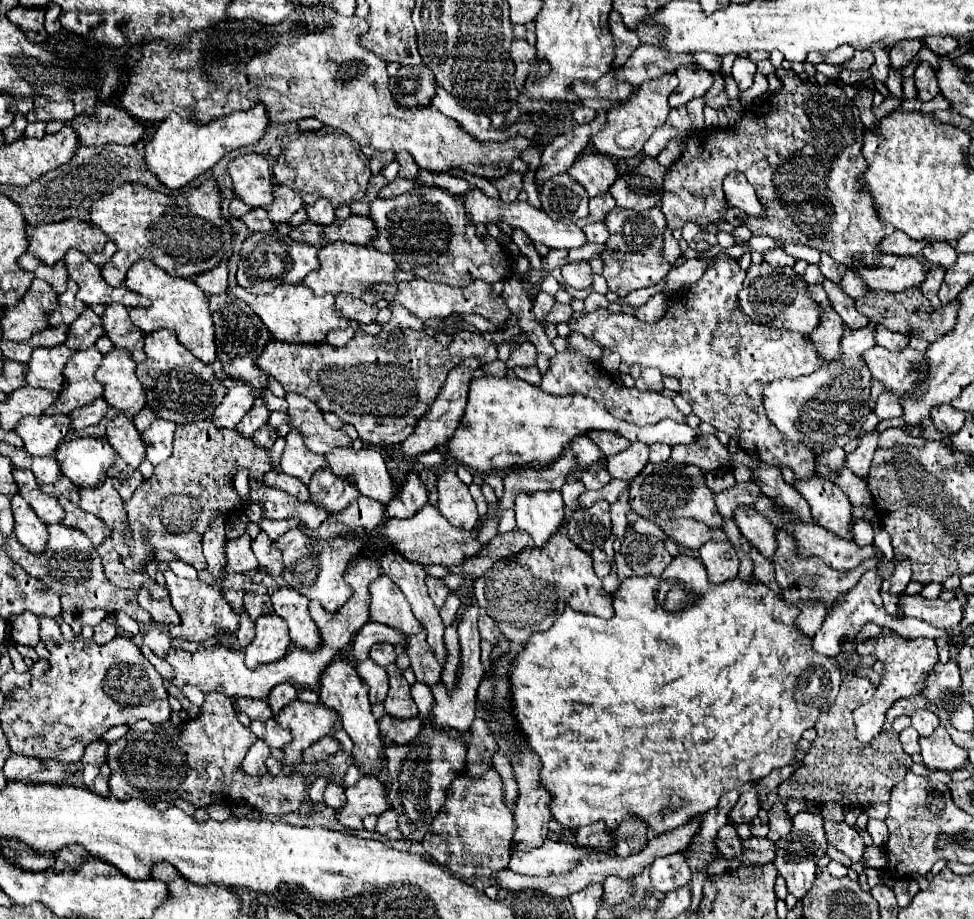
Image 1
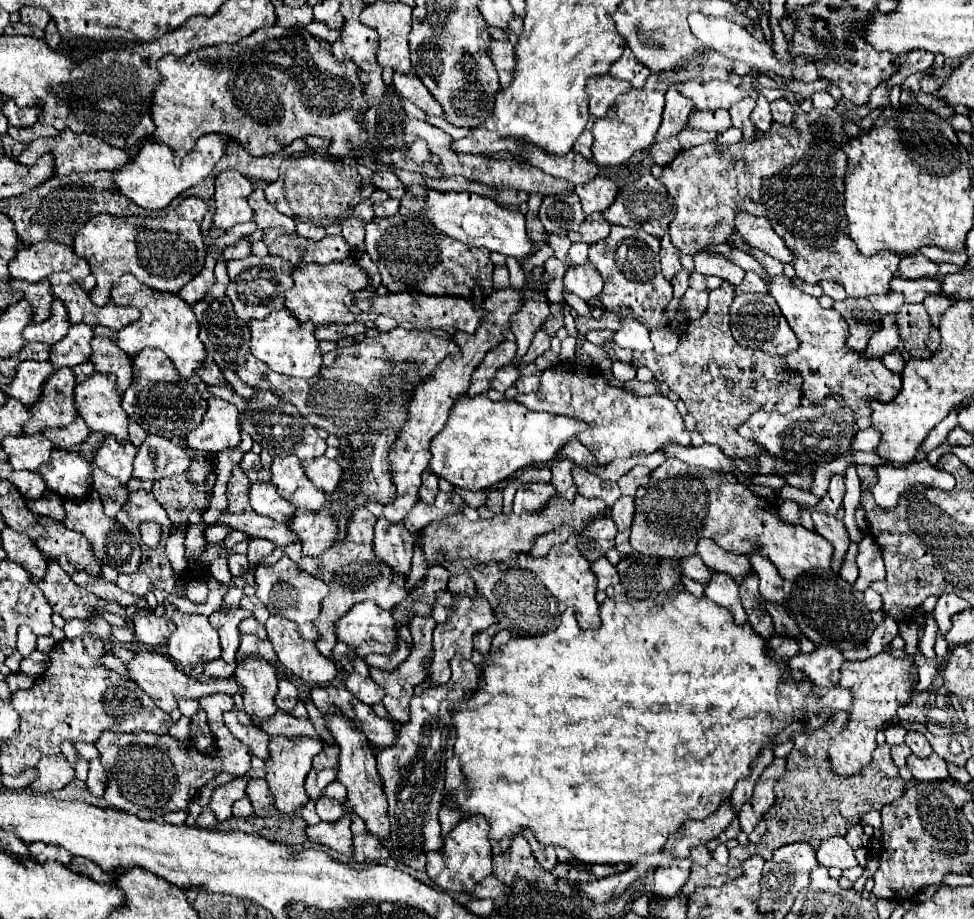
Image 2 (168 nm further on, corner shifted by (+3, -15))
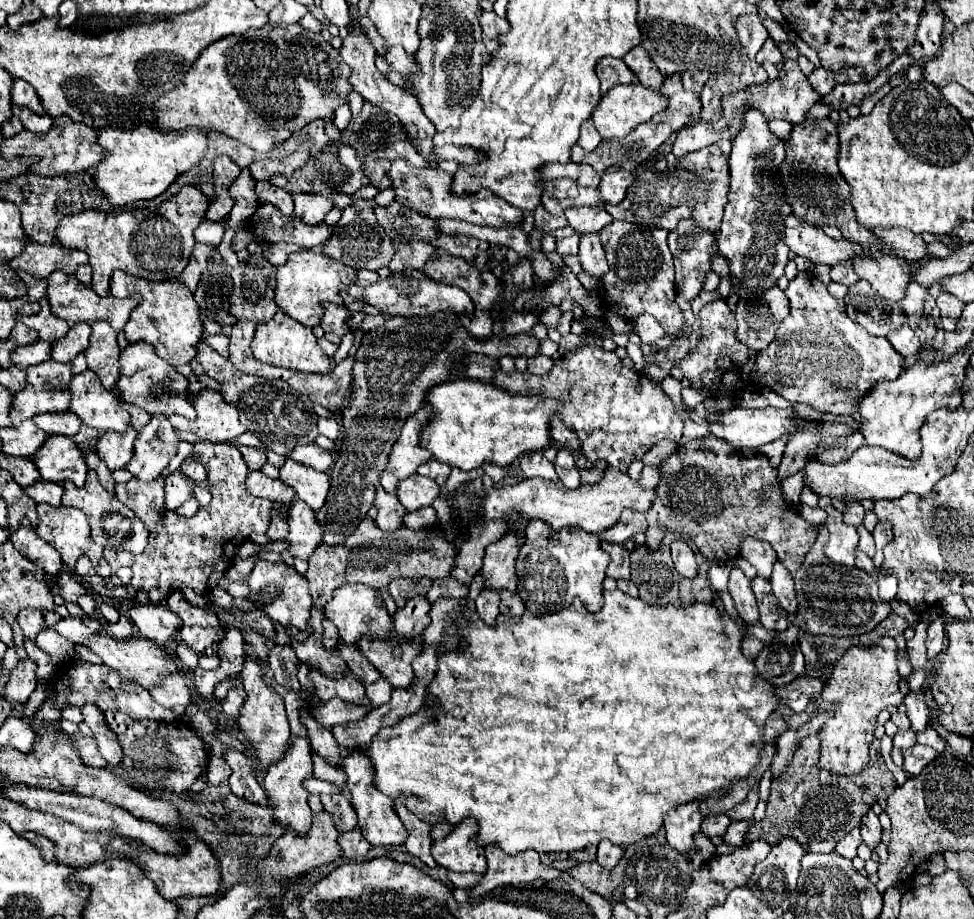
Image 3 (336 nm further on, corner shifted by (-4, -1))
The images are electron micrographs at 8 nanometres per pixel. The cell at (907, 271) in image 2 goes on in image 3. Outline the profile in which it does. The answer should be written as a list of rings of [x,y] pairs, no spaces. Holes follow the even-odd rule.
[[[876,227],[872,229],[872,233],[884,243],[882,253],[904,257],[906,261],[920,261],[926,255],[926,243],[910,229]]]

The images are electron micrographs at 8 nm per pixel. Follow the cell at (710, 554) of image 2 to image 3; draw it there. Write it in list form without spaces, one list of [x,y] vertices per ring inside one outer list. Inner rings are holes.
[[[746,539],[742,543],[742,553],[740,553],[748,563],[752,563],[758,571],[760,577],[770,579],[772,575],[772,567],[778,561],[776,551],[772,549],[772,545],[768,545],[766,541],[758,541],[758,539]]]

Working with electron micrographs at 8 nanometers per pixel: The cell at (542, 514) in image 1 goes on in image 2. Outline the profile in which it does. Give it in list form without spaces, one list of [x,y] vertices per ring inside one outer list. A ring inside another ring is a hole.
[[[531,485],[529,489],[519,489],[515,493],[513,511],[517,511],[517,515],[521,515],[521,511],[541,511],[553,495],[557,495],[553,485]]]

